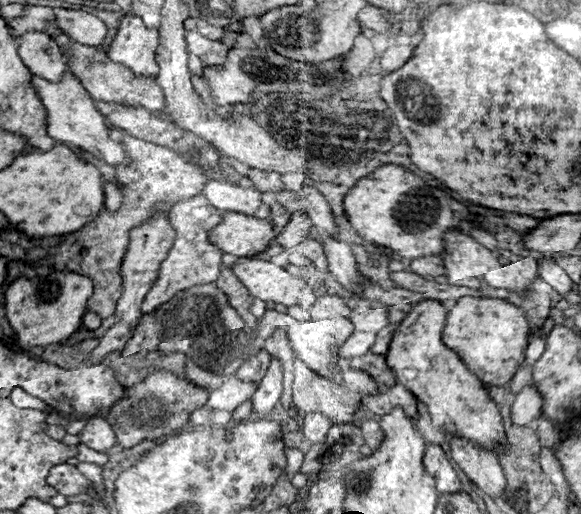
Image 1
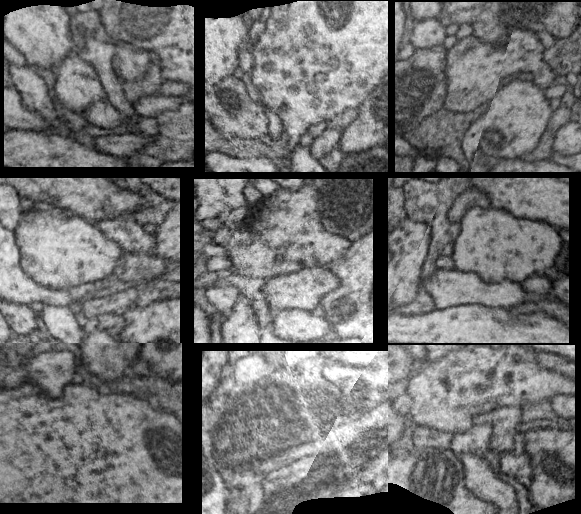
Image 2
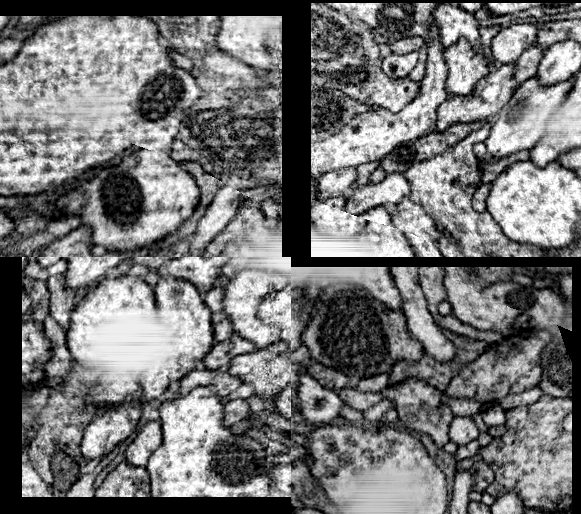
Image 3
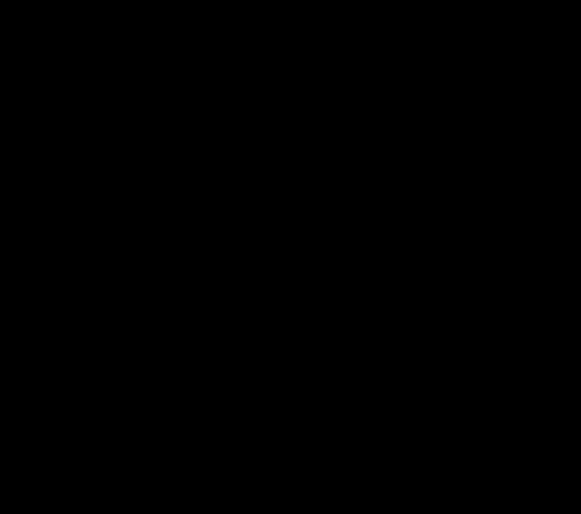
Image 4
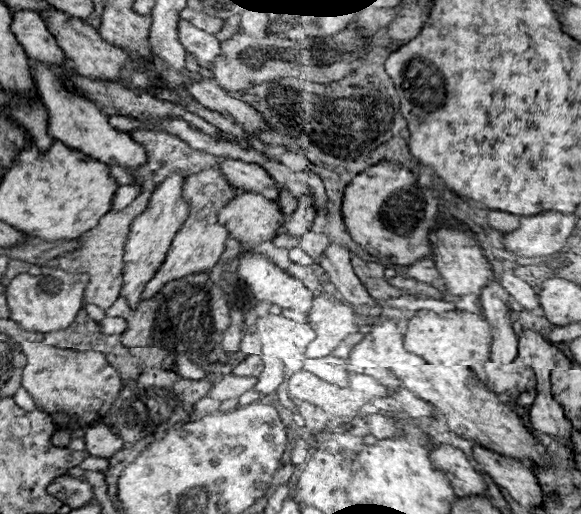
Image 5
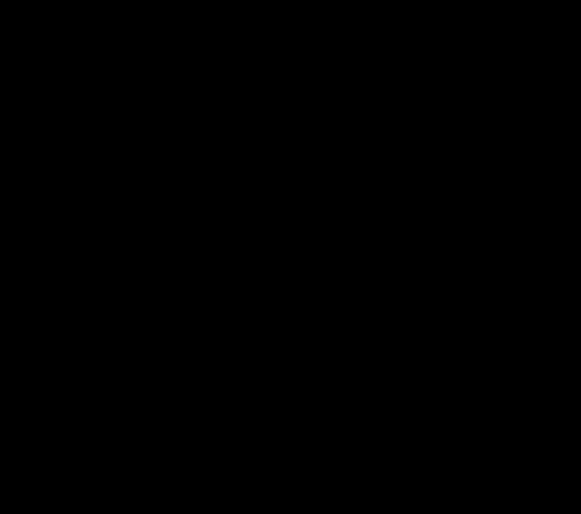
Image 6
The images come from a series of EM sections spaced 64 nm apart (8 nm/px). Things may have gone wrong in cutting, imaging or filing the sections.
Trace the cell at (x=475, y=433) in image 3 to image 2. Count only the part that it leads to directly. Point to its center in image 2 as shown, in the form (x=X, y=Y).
(x=427, y=33)

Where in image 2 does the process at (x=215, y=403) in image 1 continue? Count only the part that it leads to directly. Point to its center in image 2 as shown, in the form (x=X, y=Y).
(x=325, y=142)

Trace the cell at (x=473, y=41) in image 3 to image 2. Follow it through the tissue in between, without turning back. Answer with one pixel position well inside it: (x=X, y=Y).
(x=476, y=440)

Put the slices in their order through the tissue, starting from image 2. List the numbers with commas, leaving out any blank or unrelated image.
2, 5, 1, 3

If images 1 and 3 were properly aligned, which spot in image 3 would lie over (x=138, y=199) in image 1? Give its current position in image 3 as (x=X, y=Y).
(x=455, y=201)

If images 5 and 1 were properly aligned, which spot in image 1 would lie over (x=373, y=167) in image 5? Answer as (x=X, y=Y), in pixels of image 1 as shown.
(x=376, y=173)

